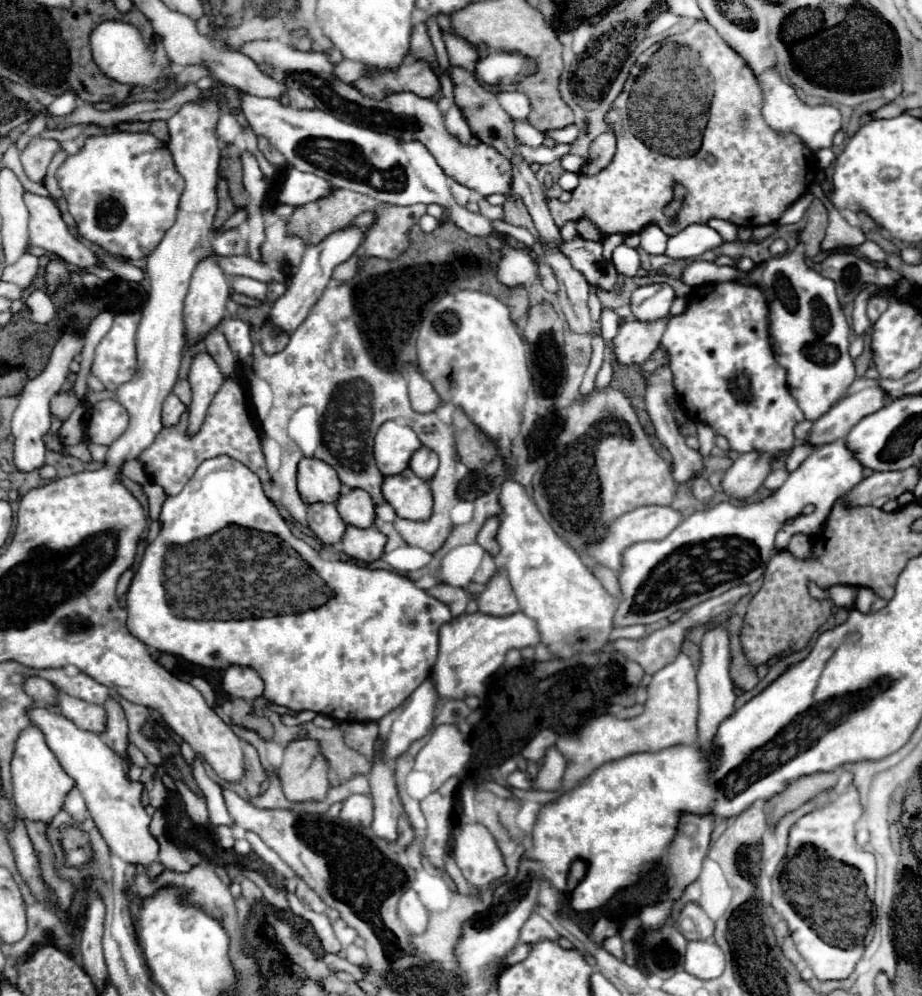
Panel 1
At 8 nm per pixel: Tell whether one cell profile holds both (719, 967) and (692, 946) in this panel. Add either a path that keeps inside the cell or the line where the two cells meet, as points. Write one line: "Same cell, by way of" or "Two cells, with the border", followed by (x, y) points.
Same cell, by way of (706, 957)

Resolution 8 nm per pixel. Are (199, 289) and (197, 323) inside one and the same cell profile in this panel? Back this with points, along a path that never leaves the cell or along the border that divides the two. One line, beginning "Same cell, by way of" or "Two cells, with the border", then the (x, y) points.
Same cell, by way of (196, 312)

